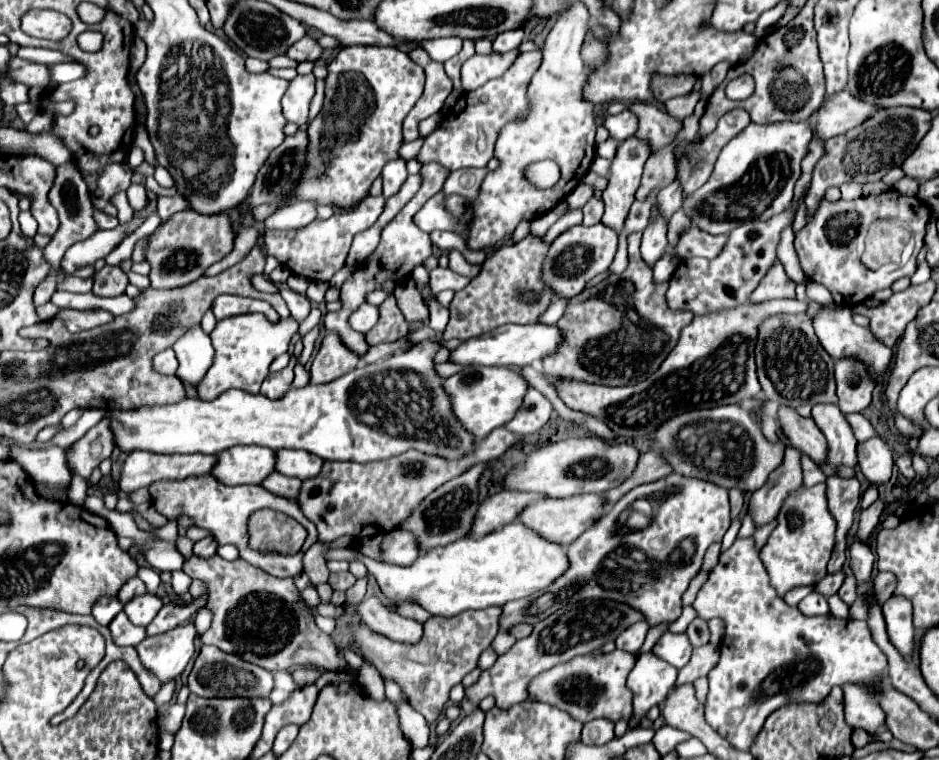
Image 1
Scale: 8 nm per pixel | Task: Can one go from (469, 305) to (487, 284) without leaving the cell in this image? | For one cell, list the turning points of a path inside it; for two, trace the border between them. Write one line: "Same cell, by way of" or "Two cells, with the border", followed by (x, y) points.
Same cell, by way of (476, 296)

